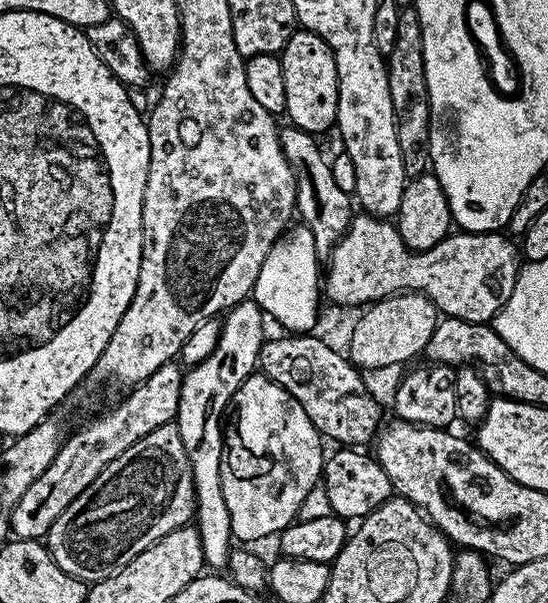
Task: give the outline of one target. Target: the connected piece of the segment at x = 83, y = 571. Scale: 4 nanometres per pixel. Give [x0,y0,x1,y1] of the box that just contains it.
[45,423,195,583]

